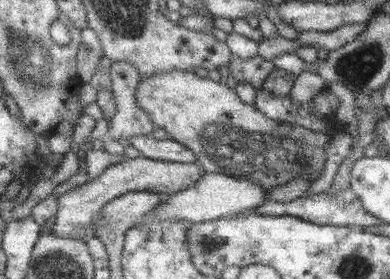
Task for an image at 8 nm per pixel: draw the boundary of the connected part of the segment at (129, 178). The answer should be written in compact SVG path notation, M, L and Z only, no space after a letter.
M141 155L133 159L127 157L122 162L105 167L103 173L98 177L60 195L56 222L51 228L51 232L57 237L82 239L85 229L91 226L96 216L99 215L100 209L116 197L131 191L149 191L166 196L195 183L204 173L203 166L198 162L161 161Z

